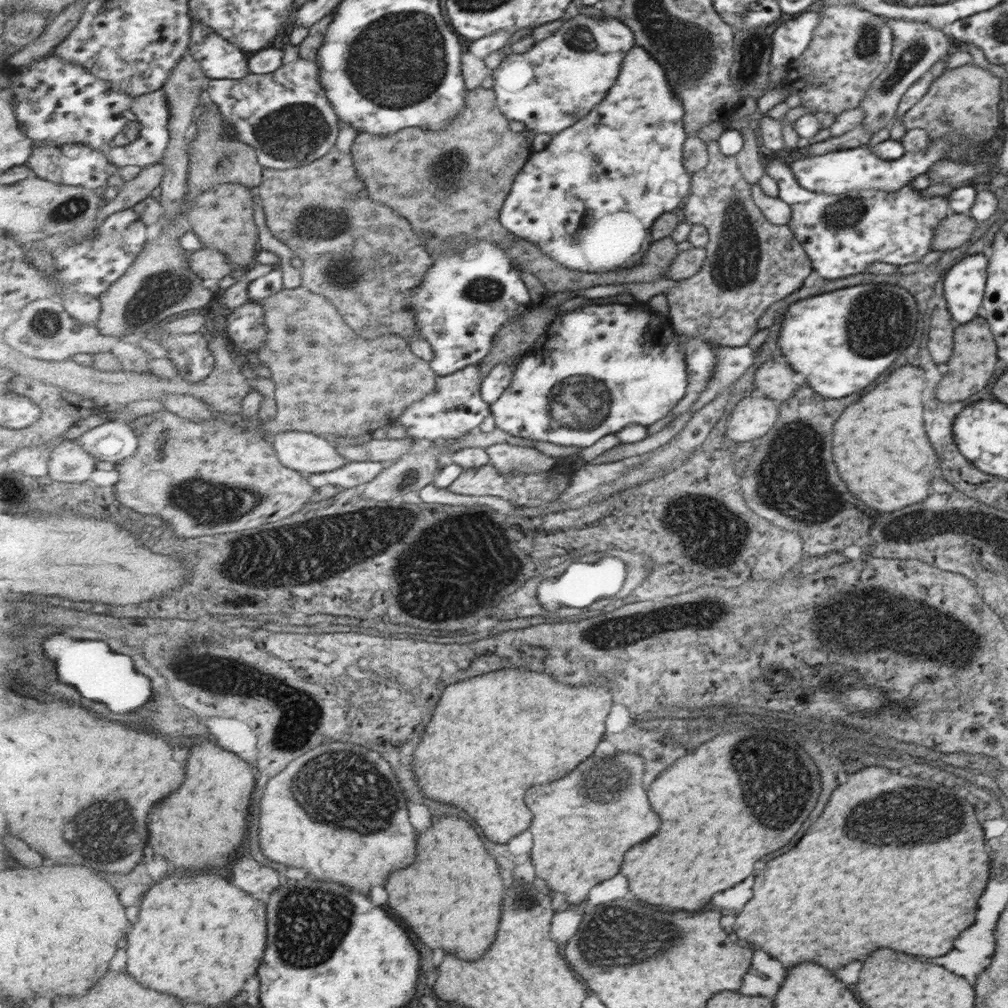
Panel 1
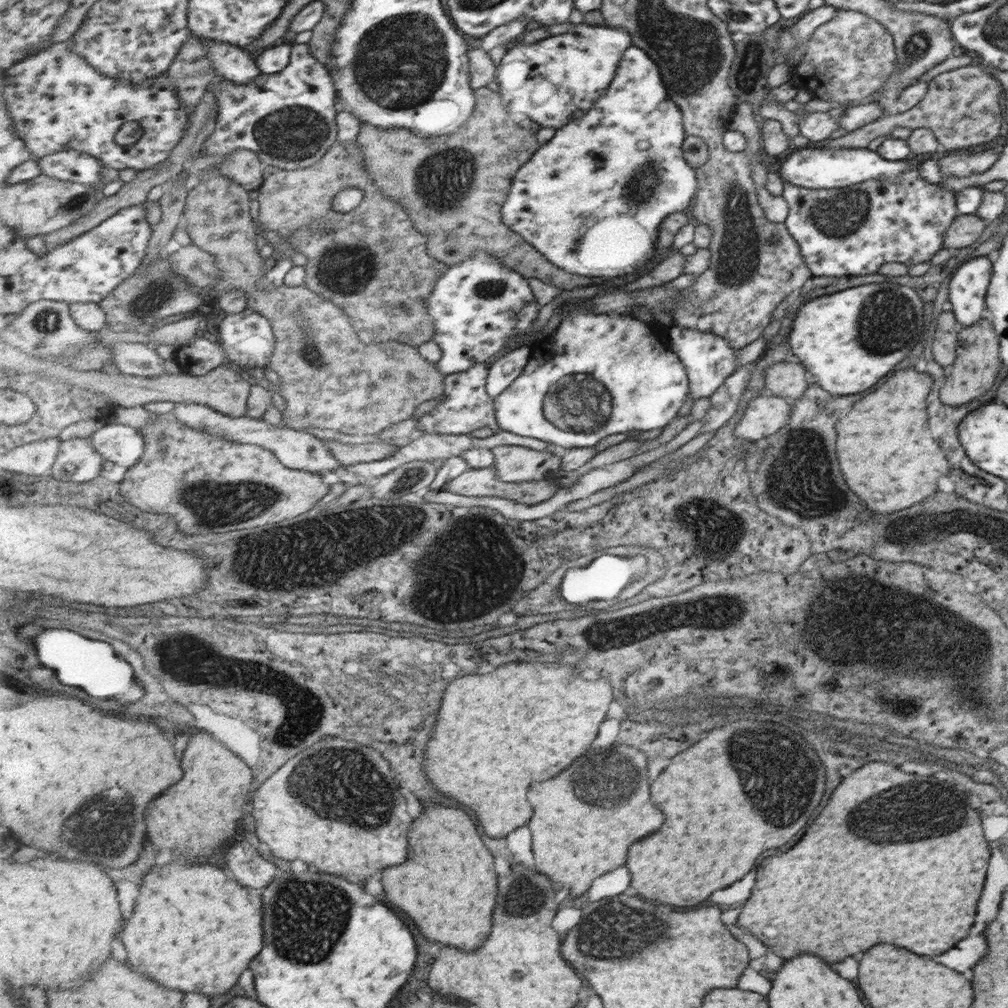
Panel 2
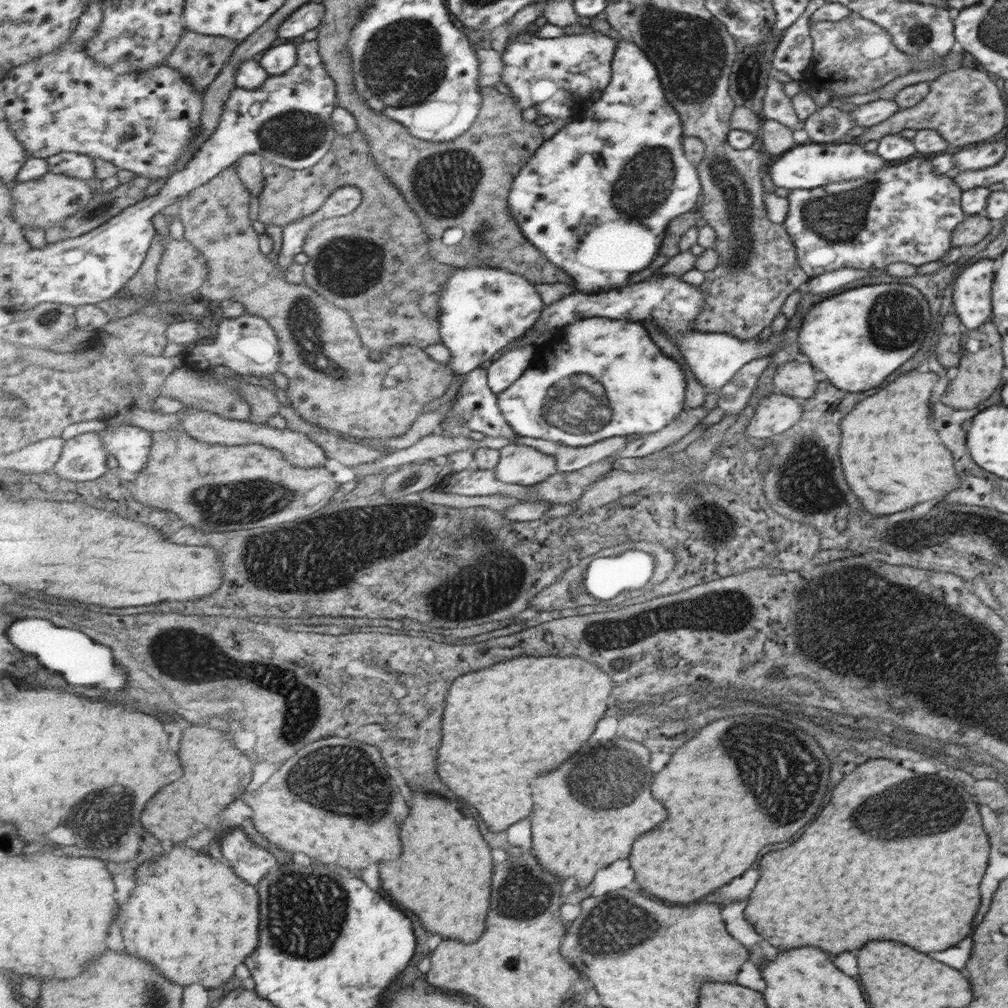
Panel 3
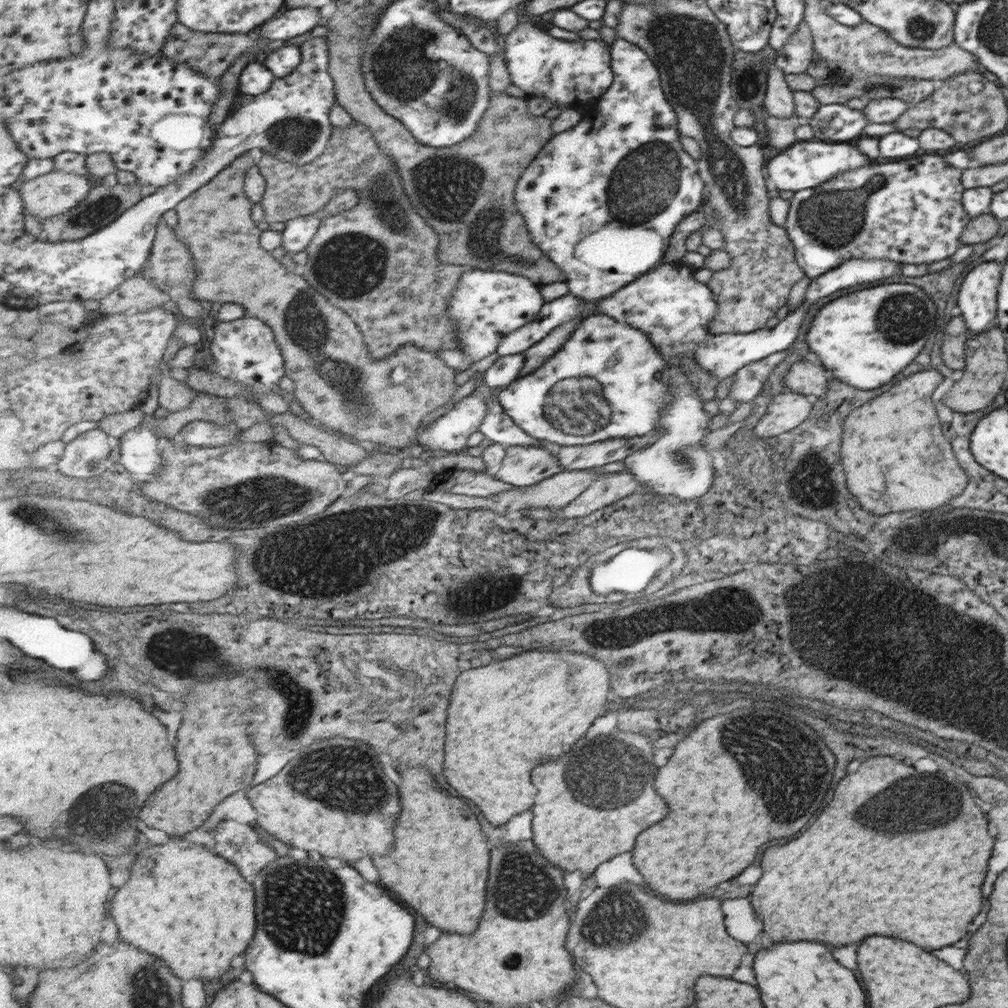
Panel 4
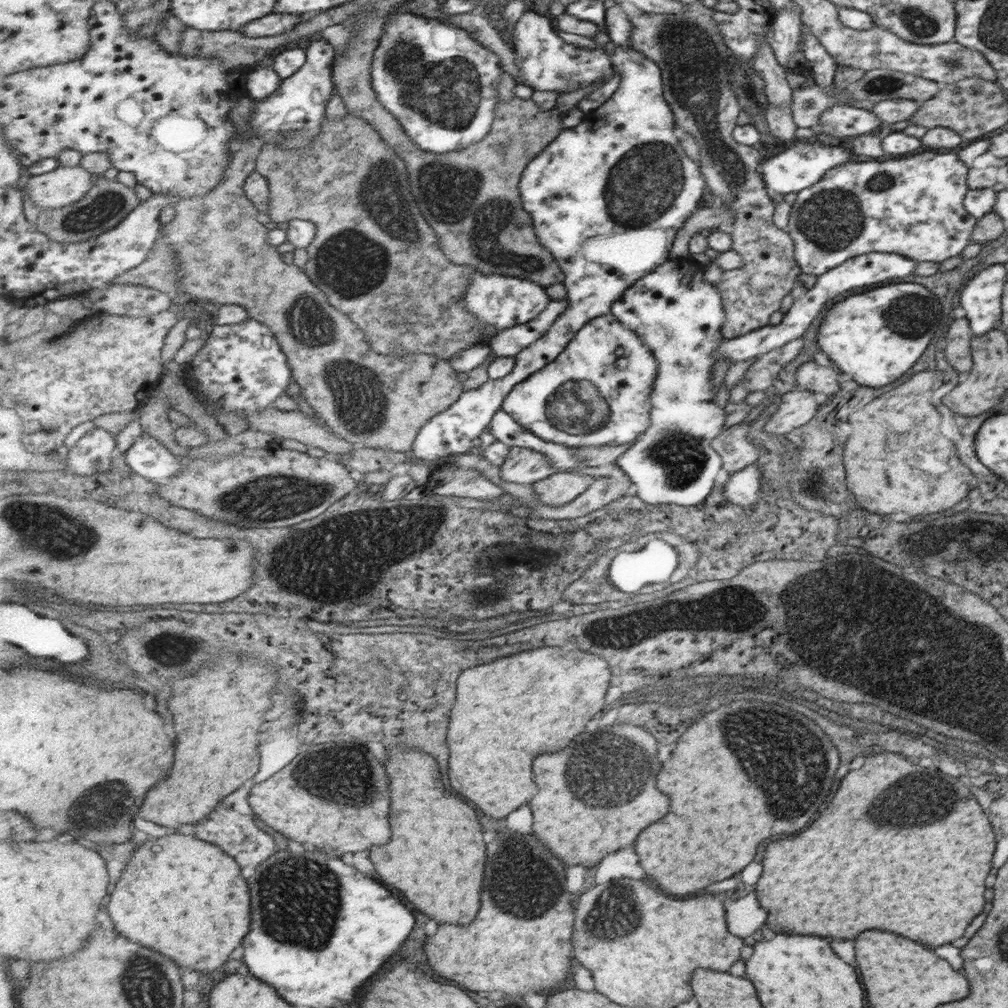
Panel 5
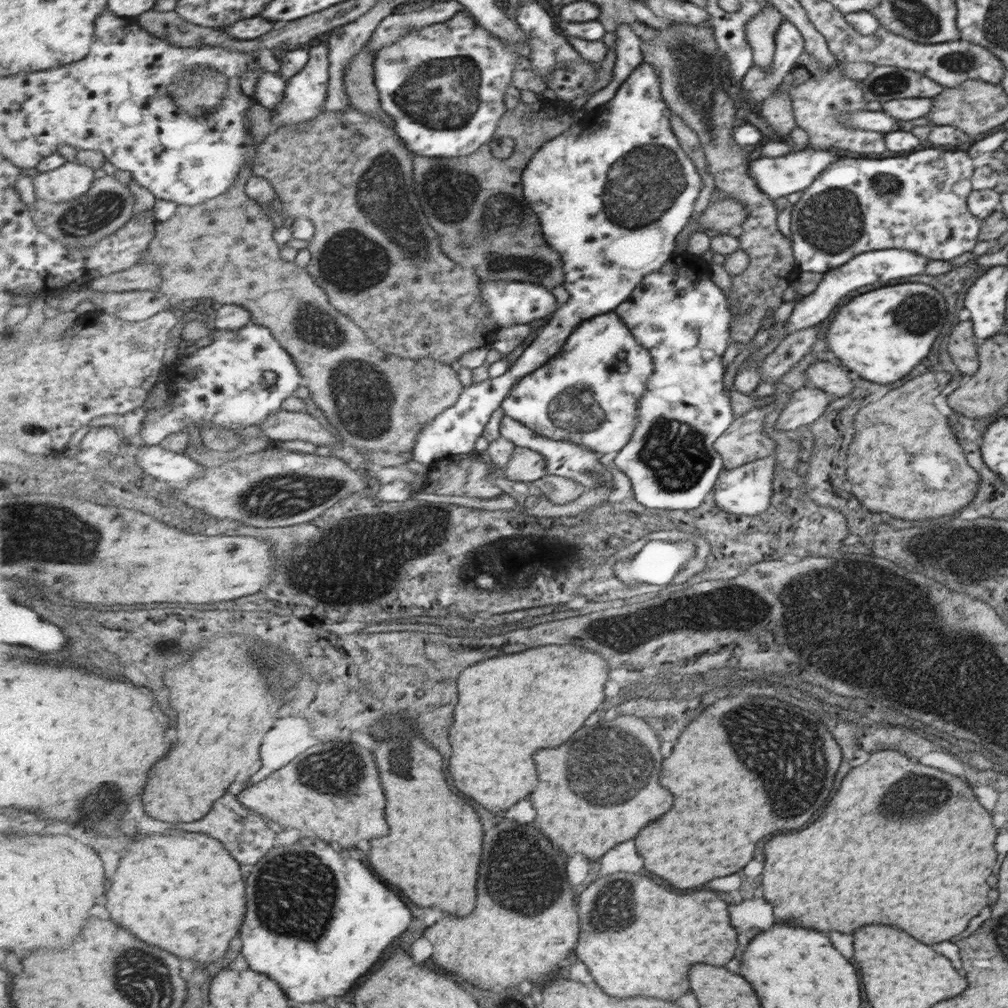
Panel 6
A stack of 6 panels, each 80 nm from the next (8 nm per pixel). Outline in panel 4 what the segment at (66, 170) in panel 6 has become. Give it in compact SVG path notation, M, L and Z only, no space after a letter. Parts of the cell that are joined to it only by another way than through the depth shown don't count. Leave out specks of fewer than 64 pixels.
M55 170L31 180L22 180L17 187L24 202L24 212L36 216L41 222L52 216L61 216L79 206L84 200L87 200L94 185L95 180L90 175L83 176L64 170Z

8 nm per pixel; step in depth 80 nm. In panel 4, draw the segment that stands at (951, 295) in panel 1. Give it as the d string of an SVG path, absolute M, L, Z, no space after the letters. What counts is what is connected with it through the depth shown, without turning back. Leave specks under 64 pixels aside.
M983 261L965 274L958 284L956 305L966 327L974 334L991 326L995 318L995 292L998 292L1000 263Z

